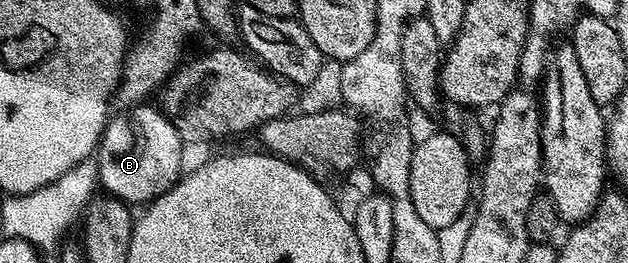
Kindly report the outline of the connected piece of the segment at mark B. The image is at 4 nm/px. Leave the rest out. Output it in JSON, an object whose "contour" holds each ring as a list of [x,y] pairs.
{"contour":[[[151,105],[129,107],[112,114],[97,148],[100,188],[110,198],[128,205],[153,202],[157,196],[166,193],[185,171],[182,137],[162,109],[147,106]]]}

